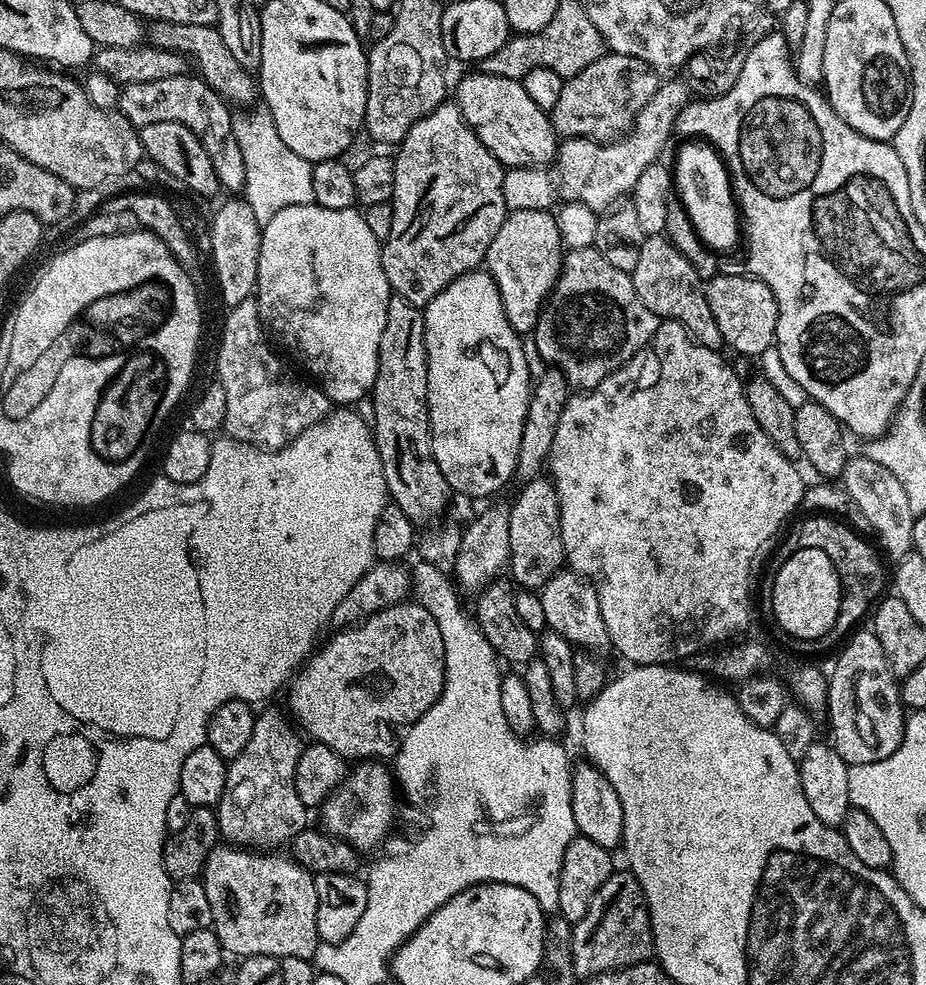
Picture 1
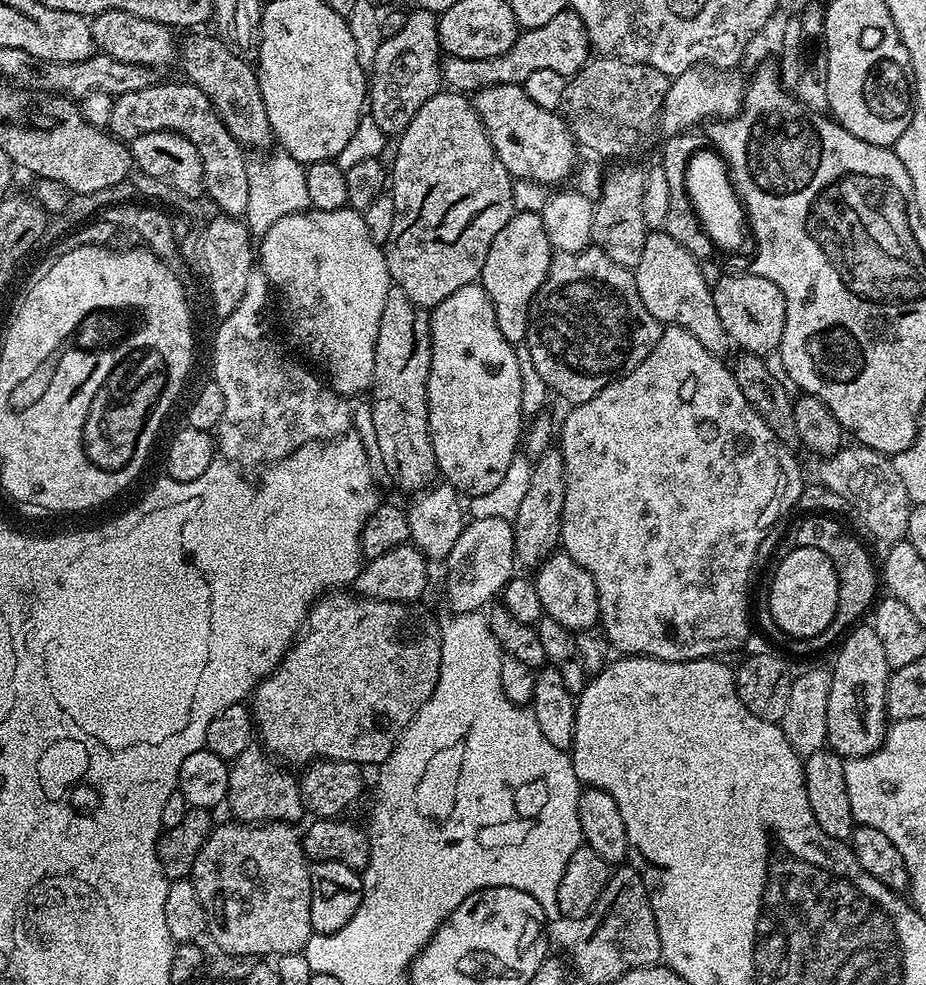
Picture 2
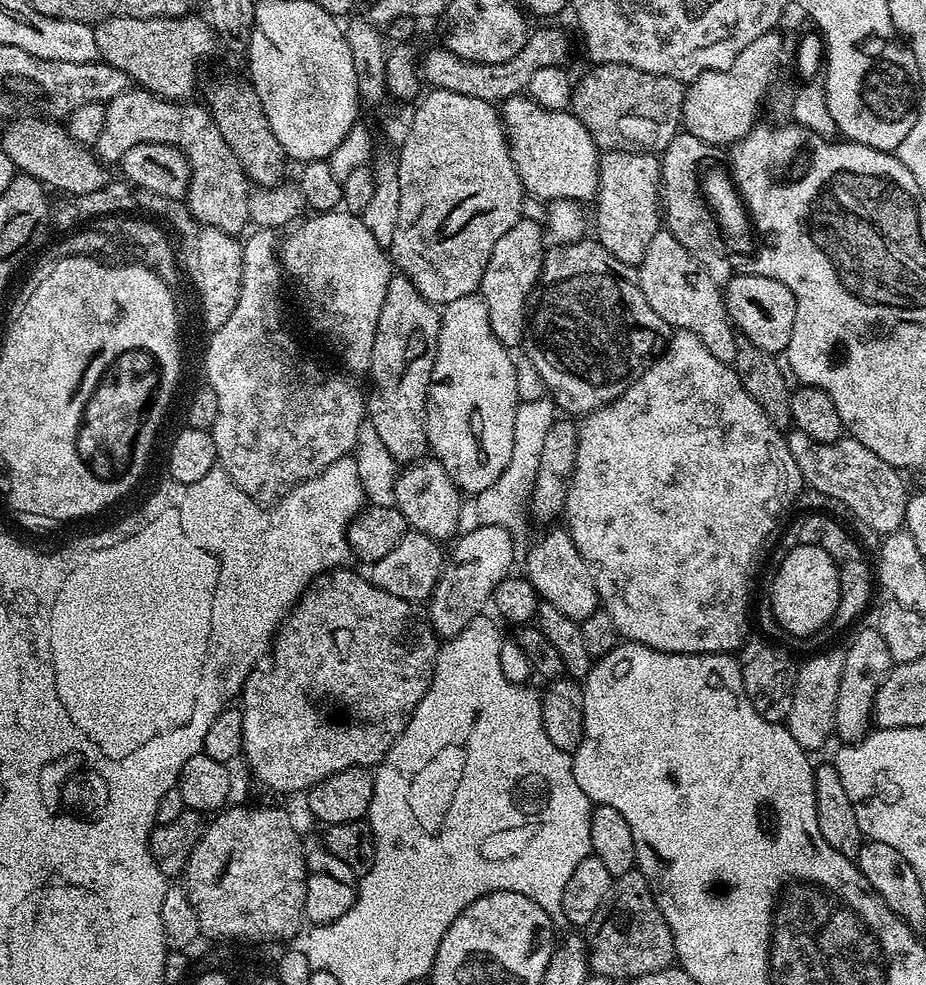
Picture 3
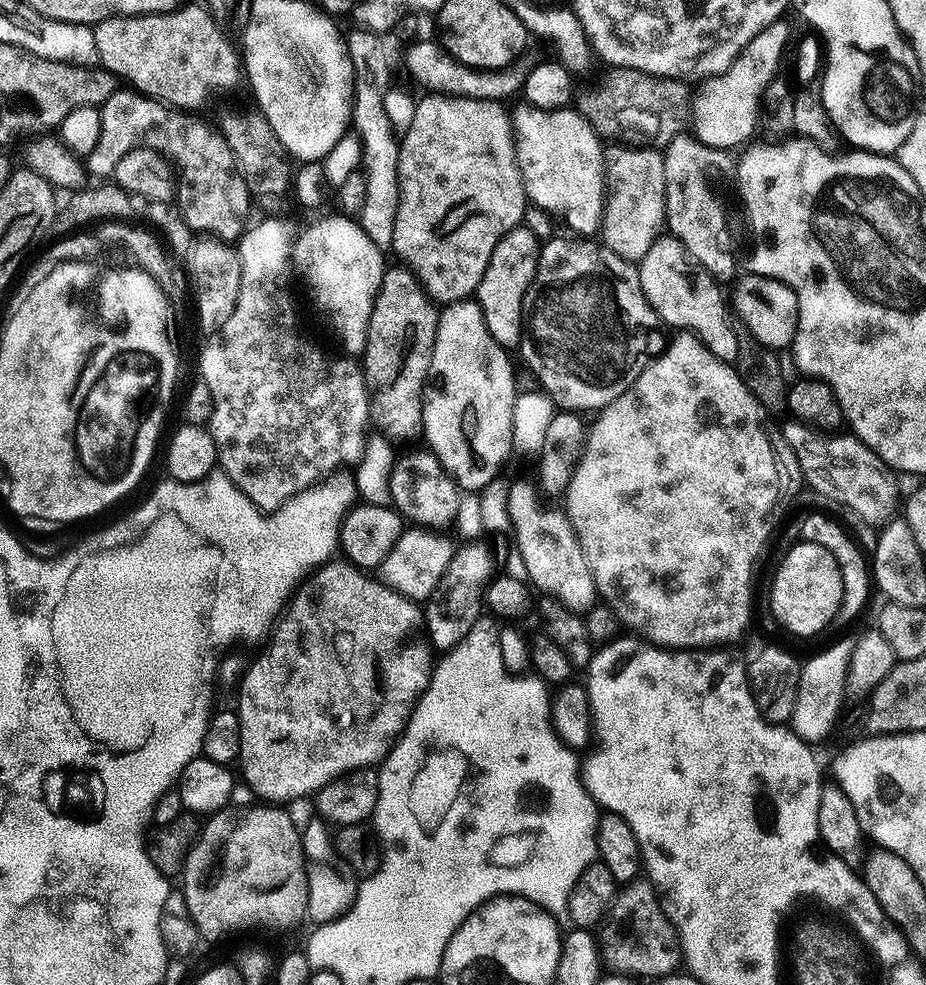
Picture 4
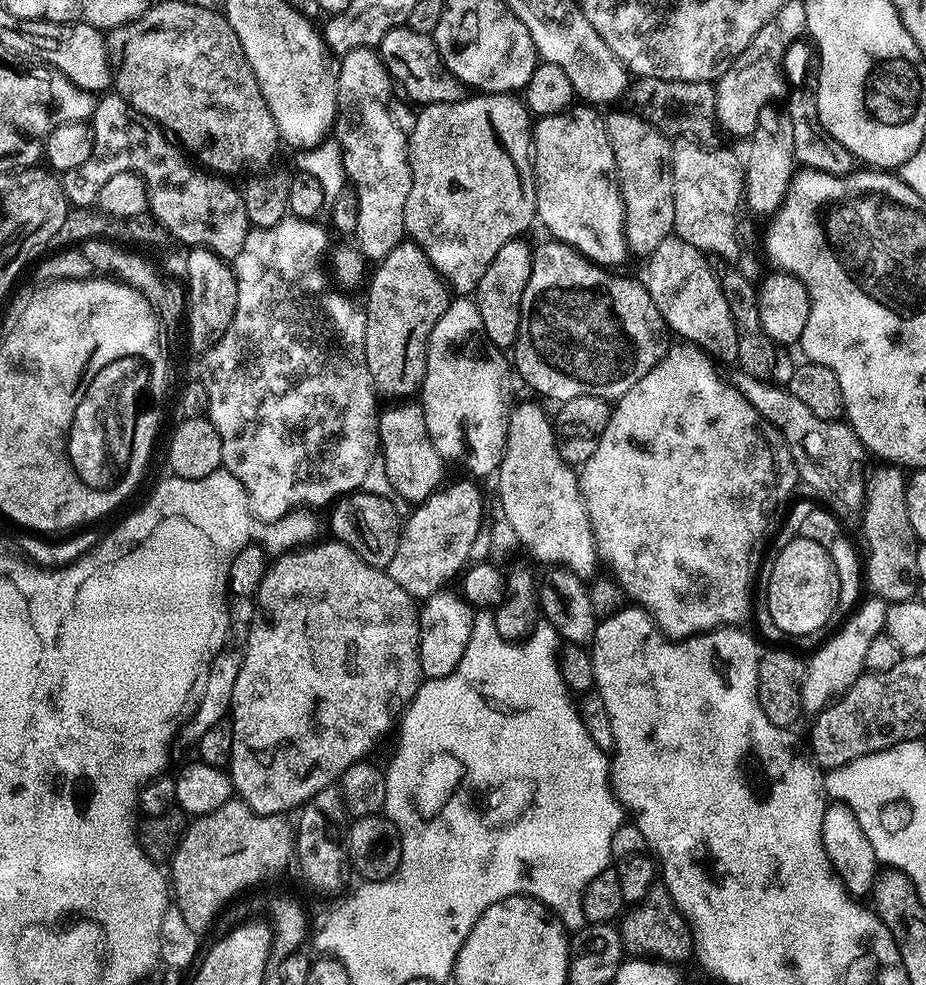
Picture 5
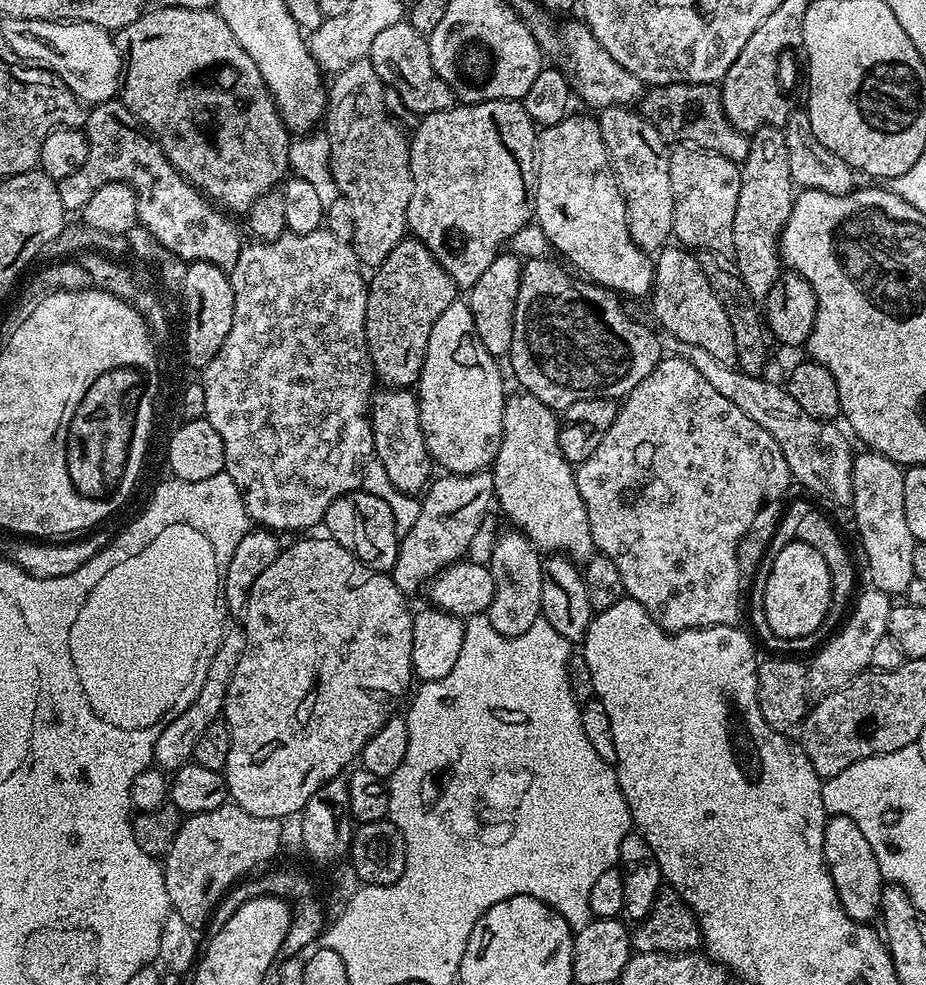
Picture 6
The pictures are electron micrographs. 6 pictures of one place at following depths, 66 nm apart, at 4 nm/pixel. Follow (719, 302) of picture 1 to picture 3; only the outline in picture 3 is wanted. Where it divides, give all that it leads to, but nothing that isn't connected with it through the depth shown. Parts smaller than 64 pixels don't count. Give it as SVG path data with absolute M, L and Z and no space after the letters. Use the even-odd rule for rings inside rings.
M733 275L732 279L723 285L724 305L728 316L737 333L744 336L748 343L773 354L783 353L790 342L790 334L794 334L794 294L774 278L747 275Z

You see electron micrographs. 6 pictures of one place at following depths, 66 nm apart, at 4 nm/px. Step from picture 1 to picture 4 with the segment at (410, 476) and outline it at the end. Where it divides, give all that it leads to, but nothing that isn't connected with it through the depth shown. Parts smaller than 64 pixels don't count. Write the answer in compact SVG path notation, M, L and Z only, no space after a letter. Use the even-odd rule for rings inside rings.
M389 267L384 273L362 353L364 380L370 393L368 414L371 423L396 440L421 435L426 385L430 380L434 338L440 321L437 305L420 284L420 279L411 268L399 267Z

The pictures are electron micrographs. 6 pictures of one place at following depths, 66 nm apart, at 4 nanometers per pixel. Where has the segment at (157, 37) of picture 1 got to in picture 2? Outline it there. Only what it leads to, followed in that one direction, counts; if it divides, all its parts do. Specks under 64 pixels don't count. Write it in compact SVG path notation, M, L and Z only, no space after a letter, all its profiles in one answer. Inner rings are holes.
M196 34L187 35L190 37L185 41L183 39L180 44L180 66L184 68L185 79L198 86L210 98L216 113L241 147L251 150L271 145L274 137L255 67L249 61L232 54L217 35L192 35Z

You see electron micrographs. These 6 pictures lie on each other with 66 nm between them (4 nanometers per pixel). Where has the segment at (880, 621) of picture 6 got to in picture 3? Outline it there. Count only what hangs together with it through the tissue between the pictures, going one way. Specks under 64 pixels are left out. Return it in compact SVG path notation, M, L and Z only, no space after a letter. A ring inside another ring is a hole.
M820 650L817 656L809 658L805 664L801 663L796 669L796 681L794 682L794 703L790 705L790 714L786 721L786 726L790 730L790 734L794 738L794 742L798 742L798 746L802 746L806 750L812 748L820 748L828 739L833 739L836 731L836 707L838 706L838 686L840 685L840 675L842 674L842 666L844 665L843 651L824 652L828 650Z

